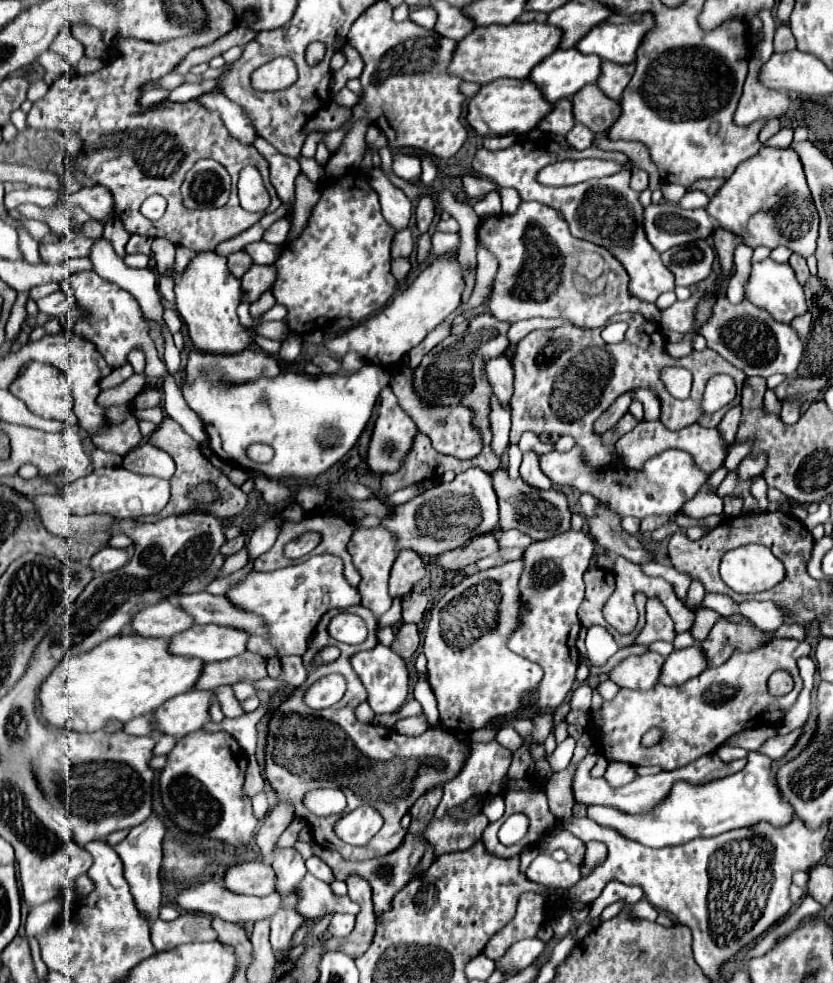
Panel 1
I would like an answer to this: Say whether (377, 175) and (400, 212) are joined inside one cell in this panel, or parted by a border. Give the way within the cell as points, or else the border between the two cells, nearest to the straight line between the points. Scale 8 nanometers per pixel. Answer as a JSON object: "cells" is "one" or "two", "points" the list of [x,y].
{"cells":"one","points":[[386,194]]}

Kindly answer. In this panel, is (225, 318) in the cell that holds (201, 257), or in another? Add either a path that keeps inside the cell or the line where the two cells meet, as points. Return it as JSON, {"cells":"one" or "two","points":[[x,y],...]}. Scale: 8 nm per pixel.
{"cells":"one","points":[[205,294]]}

